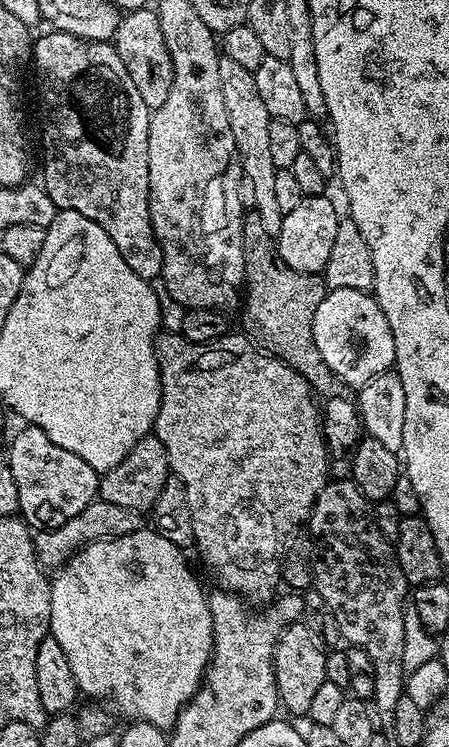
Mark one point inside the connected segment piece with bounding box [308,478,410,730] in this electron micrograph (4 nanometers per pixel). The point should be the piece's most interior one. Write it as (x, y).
(357, 574)

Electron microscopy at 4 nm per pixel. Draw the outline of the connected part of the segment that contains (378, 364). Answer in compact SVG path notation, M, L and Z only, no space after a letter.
M338 290L325 291L322 302L318 302L318 310L314 310L314 346L322 353L322 362L348 383L349 388L358 390L370 378L389 371L395 365L394 334L390 330L390 322L386 322L386 314L382 314L382 306L378 306L375 295L371 291Z

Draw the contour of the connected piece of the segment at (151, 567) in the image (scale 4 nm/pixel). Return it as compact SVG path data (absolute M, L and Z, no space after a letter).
M145 526L136 532L125 536L118 536L110 540L95 540L76 552L62 567L51 577L52 592L50 593L50 635L62 646L66 654L66 662L70 662L70 670L74 670L74 682L81 693L84 692L88 698L95 698L97 701L107 701L107 696L116 703L115 711L121 717L129 716L129 721L135 722L145 720L155 728L171 729L175 724L180 709L188 703L190 697L200 688L204 682L204 669L207 668L212 657L212 615L206 595L206 588L200 585L198 577L192 573L188 565L185 553L174 542L162 538L151 527Z

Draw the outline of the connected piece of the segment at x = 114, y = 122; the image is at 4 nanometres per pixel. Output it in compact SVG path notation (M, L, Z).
M46 31L45 36L36 36L32 45L31 67L36 68L36 96L40 99L40 112L44 115L44 121L40 124L40 140L44 143L44 180L42 187L49 198L54 202L57 210L74 210L82 214L82 218L90 218L90 222L98 222L106 234L110 234L110 242L118 246L118 254L126 258L126 266L138 274L138 278L152 282L160 276L162 270L162 246L154 234L154 226L150 218L150 206L148 205L148 122L150 119L149 101L138 94L138 86L134 86L134 78L130 78L125 57L119 56L111 47L111 43L84 40L74 34Z

